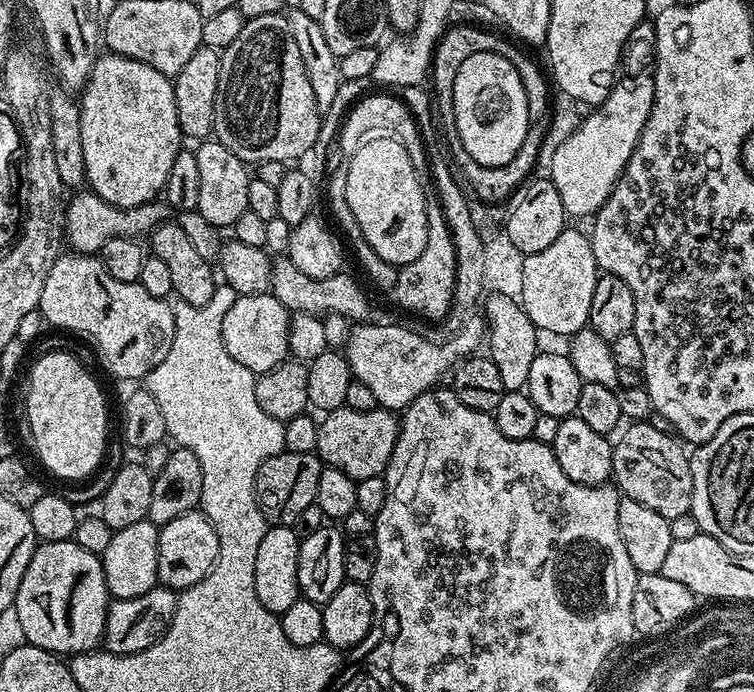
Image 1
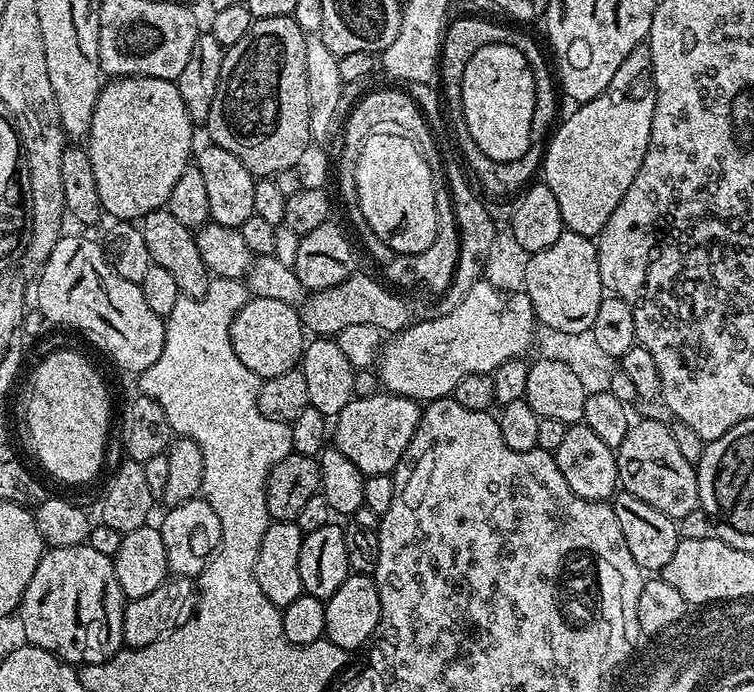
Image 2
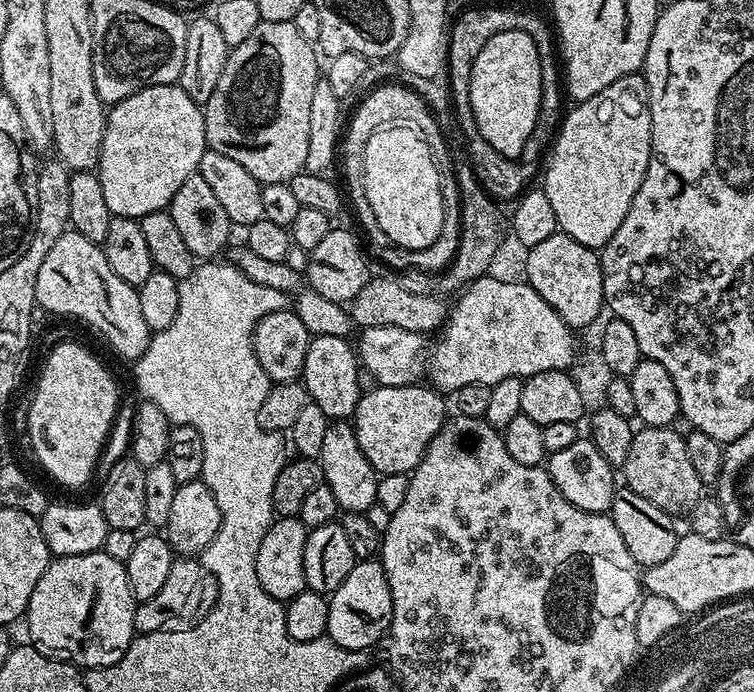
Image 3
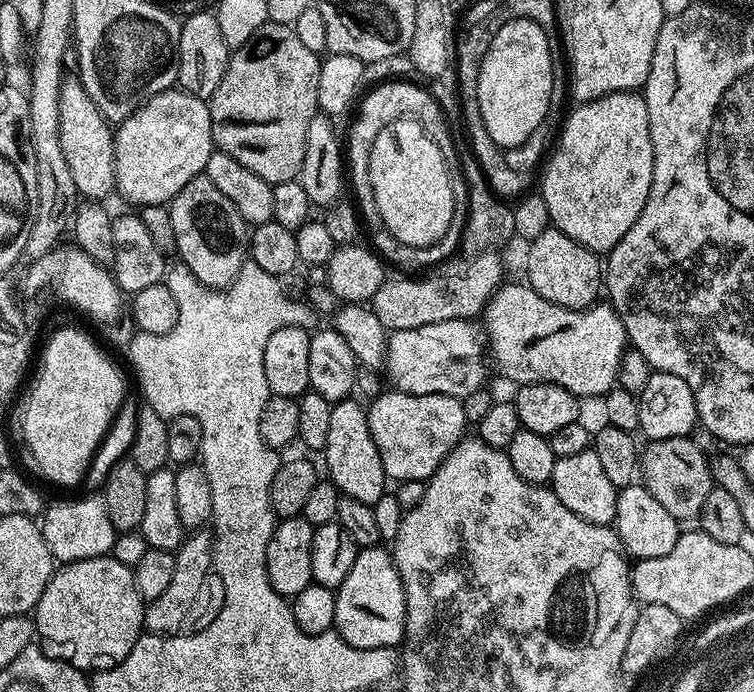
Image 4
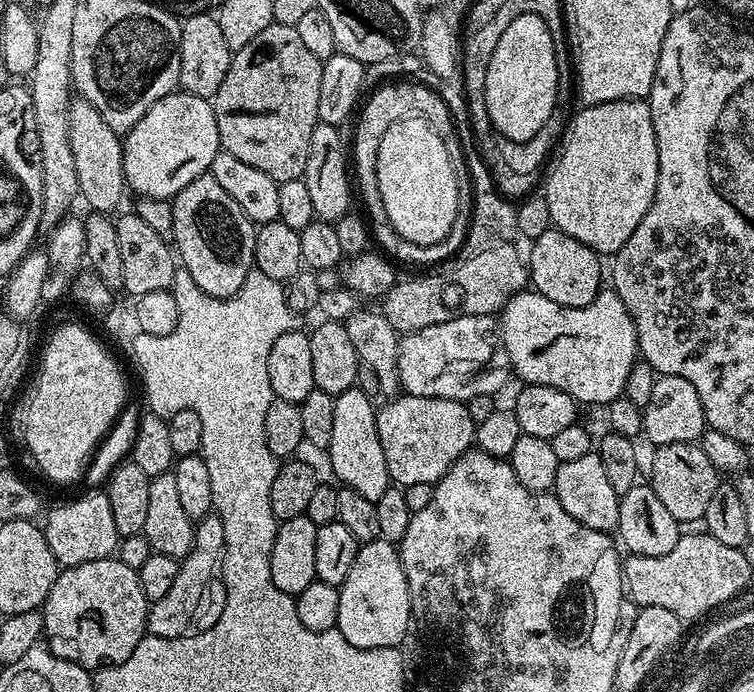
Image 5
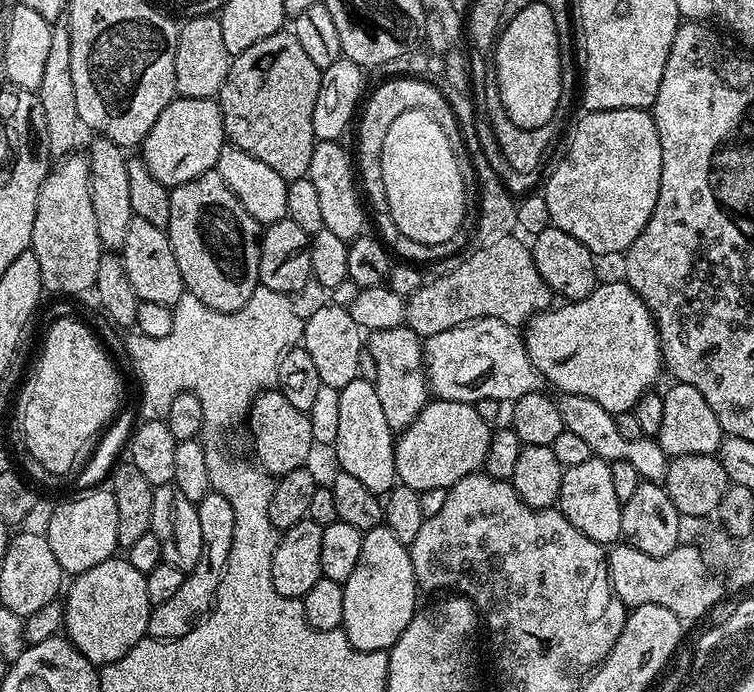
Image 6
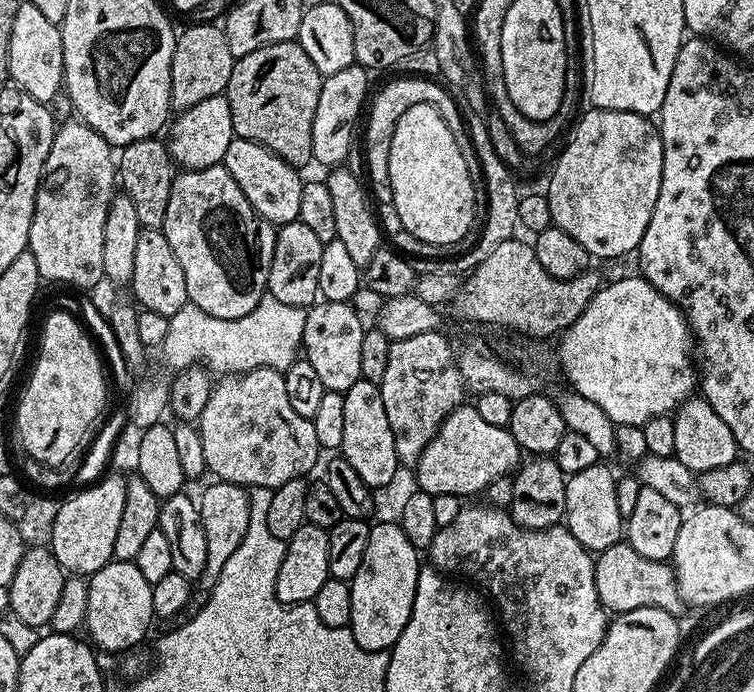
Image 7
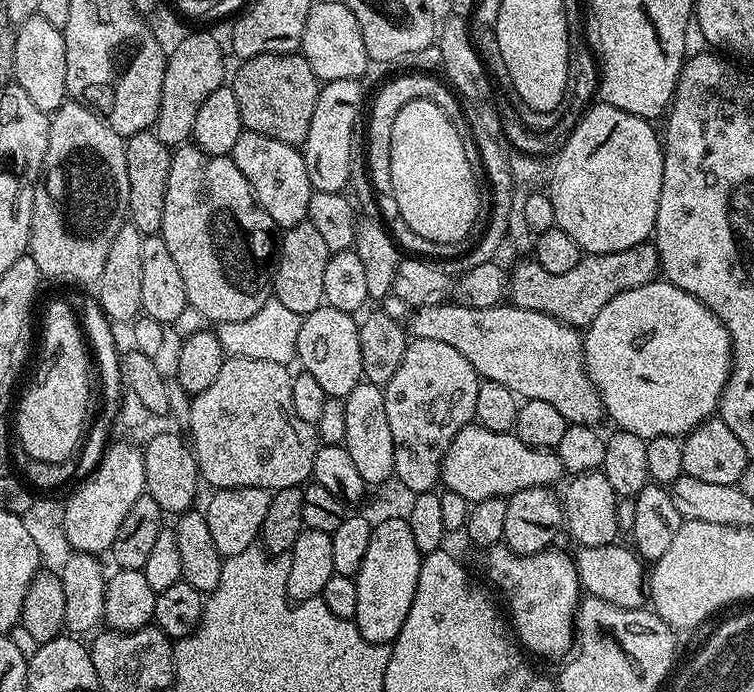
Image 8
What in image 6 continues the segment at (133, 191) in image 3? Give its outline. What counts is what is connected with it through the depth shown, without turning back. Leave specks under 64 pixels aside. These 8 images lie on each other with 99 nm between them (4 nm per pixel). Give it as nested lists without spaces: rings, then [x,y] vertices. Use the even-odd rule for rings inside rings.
[[[174,98],[158,114],[158,122],[150,126],[142,145],[144,164],[156,178],[168,189],[198,178],[203,172],[215,169],[218,154],[224,149],[226,137],[220,105],[215,99]]]

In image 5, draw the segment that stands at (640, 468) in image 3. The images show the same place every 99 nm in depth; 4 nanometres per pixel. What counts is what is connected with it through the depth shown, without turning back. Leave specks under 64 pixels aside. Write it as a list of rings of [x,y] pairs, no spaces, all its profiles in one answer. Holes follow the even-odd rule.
[[[699,443],[691,444],[662,444],[655,449],[652,456],[652,480],[650,487],[654,494],[674,514],[674,518],[681,522],[687,520],[703,521],[706,514],[706,506],[714,495],[714,490],[722,482],[721,473],[706,458]]]

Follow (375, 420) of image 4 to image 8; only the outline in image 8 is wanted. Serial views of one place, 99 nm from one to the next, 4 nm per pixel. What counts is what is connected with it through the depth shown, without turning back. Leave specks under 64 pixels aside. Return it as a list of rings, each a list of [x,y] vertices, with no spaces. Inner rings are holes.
[[[475,422],[468,424],[450,442],[450,450],[444,455],[444,465],[440,468],[443,487],[454,494],[462,494],[469,502],[486,498],[505,498],[518,490],[556,486],[566,473],[555,451],[546,448],[526,446],[512,432],[486,430]]]

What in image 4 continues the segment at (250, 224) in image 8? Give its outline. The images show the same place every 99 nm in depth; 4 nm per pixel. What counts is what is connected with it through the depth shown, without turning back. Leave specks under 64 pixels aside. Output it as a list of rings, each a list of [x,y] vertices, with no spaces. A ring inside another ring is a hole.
[[[206,175],[195,176],[167,205],[170,214],[170,223],[174,226],[174,238],[176,239],[175,255],[179,263],[184,264],[206,286],[211,288],[227,288],[232,280],[240,272],[245,260],[249,259],[248,242],[250,239],[249,225],[244,223],[242,214],[234,210],[234,205],[230,203],[230,198],[222,195],[222,190],[210,182]]]

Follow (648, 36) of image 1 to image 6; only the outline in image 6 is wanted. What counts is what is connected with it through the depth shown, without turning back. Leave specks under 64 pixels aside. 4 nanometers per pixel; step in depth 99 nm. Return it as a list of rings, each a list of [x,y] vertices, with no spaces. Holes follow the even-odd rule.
[[[643,108],[585,111],[583,115],[572,132],[568,153],[557,162],[552,177],[543,181],[542,195],[546,198],[546,206],[550,206],[550,218],[555,227],[578,238],[578,242],[597,257],[612,256],[615,252],[623,254],[634,238],[642,234],[658,202],[662,178],[662,146],[658,142],[658,130],[652,121],[651,111]]]

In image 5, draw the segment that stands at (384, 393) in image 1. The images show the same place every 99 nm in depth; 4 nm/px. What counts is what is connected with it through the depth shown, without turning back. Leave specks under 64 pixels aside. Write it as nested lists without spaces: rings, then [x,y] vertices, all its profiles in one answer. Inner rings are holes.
[[[525,290],[509,298],[502,309],[498,320],[500,339],[506,346],[508,363],[511,371],[521,376],[524,384],[541,384],[554,386],[566,394],[570,394],[581,405],[608,405],[624,394],[626,378],[630,378],[630,370],[638,359],[638,341],[634,322],[622,304],[622,298],[611,290],[601,290],[590,302],[590,306],[558,306],[558,302],[550,302],[540,292]]]

